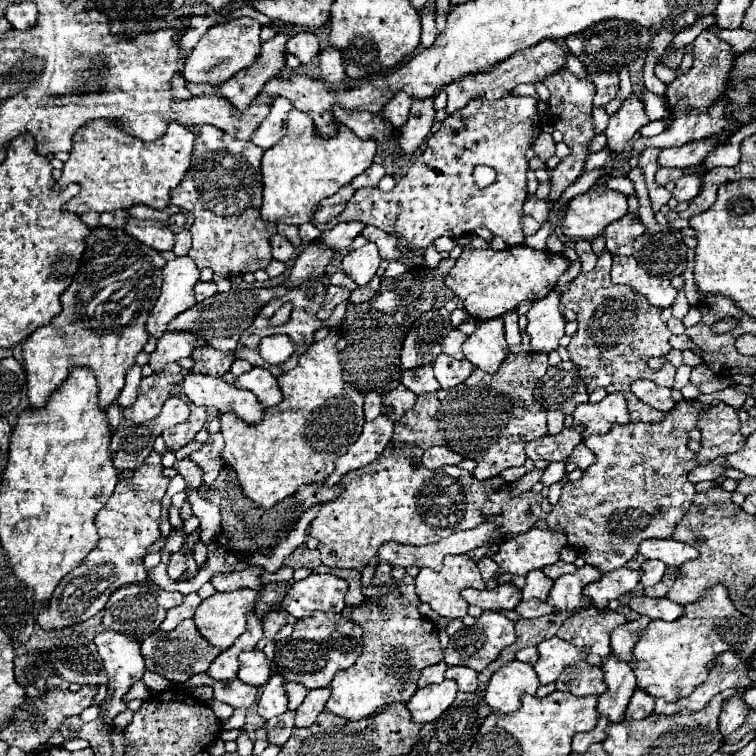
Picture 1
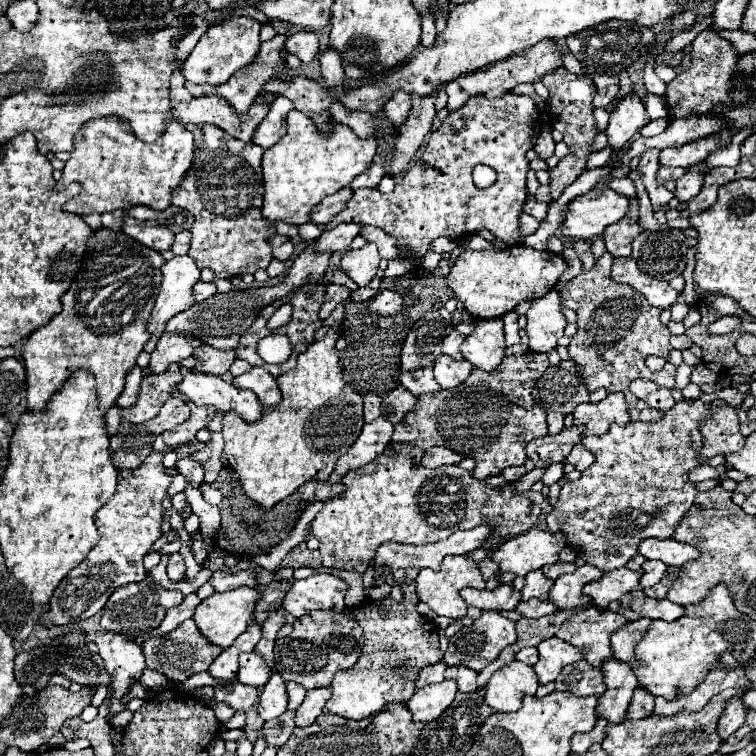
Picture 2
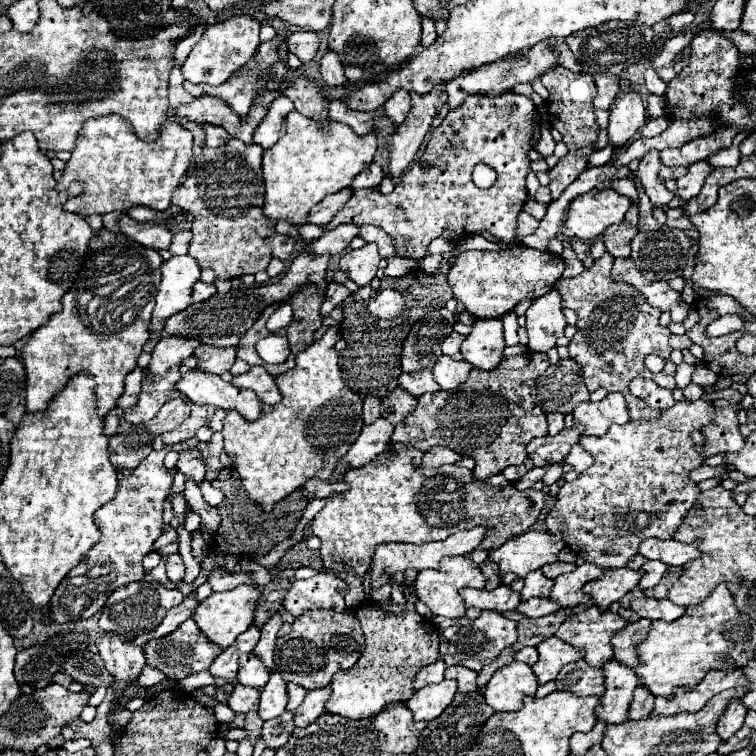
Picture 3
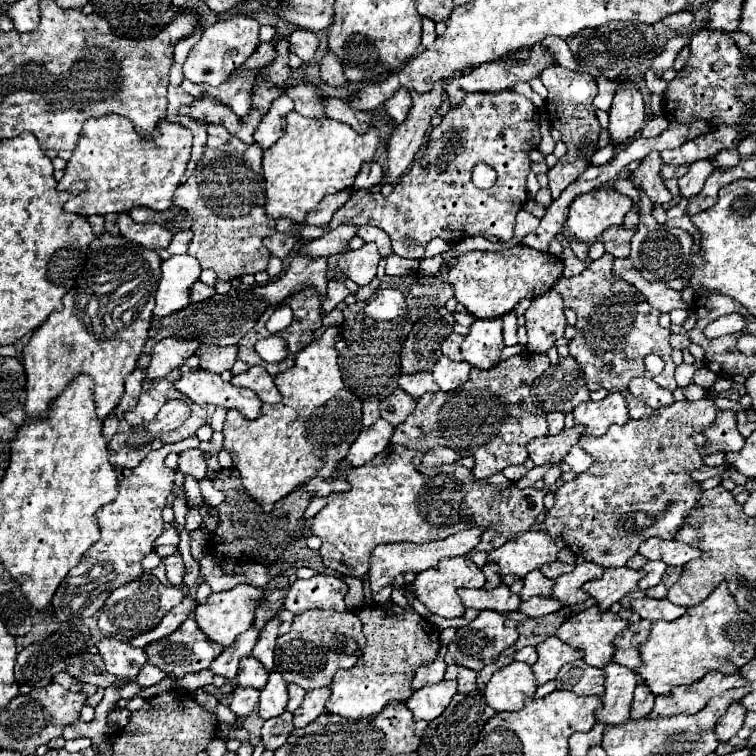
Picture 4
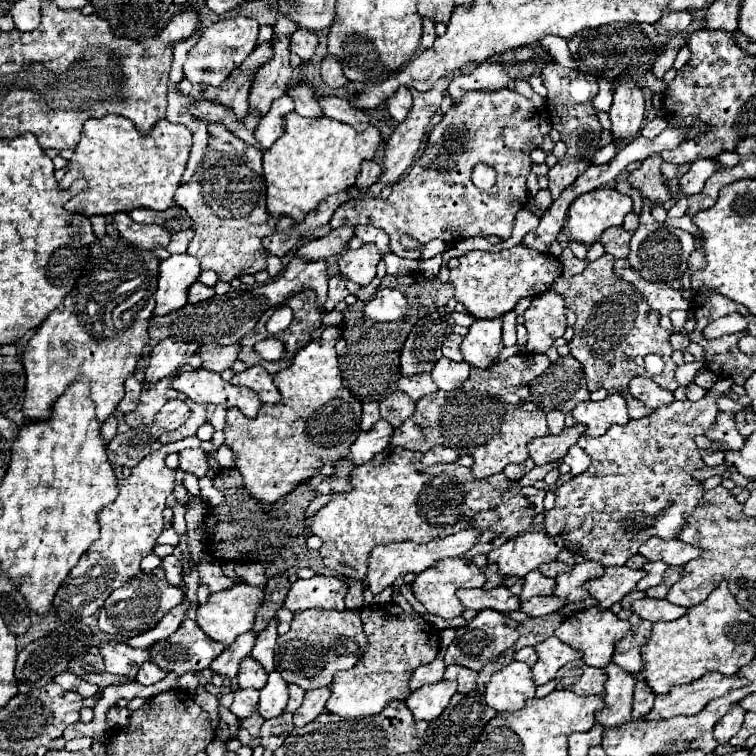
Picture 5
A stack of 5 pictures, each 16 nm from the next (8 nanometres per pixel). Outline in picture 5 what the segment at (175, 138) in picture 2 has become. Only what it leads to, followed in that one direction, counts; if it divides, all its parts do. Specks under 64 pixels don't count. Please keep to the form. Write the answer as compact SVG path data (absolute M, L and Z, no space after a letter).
M108 114L84 122L82 138L70 158L70 168L60 180L60 188L68 188L78 178L88 180L88 190L74 196L66 210L86 216L132 212L134 208L166 210L174 204L174 192L180 186L192 146L192 132L186 126L160 120L152 132L140 134L124 116Z

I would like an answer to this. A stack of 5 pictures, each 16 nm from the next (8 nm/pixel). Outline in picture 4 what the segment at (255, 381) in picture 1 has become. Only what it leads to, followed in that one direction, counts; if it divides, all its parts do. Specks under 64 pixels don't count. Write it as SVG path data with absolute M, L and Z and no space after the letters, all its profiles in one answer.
M252 366L246 372L236 374L230 382L234 386L244 386L244 388L254 390L264 404L278 404L282 400L280 392L274 384L274 378L262 366Z

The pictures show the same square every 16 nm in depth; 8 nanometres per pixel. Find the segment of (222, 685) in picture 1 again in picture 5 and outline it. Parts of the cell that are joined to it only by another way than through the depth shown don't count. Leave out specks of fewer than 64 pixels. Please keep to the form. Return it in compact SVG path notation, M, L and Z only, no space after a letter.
M238 690L234 694L234 702L230 706L230 712L238 718L238 720L246 720L250 718L254 712L258 710L258 690Z

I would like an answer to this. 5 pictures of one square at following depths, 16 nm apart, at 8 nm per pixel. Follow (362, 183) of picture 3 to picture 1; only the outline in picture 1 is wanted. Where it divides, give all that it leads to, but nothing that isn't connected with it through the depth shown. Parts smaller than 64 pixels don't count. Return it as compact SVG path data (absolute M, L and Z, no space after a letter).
M372 164L370 168L366 168L360 176L356 176L354 180L352 180L352 186L358 190L358 188L362 188L362 186L378 186L378 182L382 180L382 176L384 176L386 172L384 172L384 168L380 166L380 164Z

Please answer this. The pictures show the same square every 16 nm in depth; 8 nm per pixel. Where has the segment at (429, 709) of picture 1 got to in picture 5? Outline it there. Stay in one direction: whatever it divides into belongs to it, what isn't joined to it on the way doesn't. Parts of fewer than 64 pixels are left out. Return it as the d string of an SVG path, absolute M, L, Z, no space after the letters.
M440 680L436 684L428 684L424 688L414 690L404 702L412 710L416 720L436 720L444 708L448 706L450 698L456 694L456 682Z

